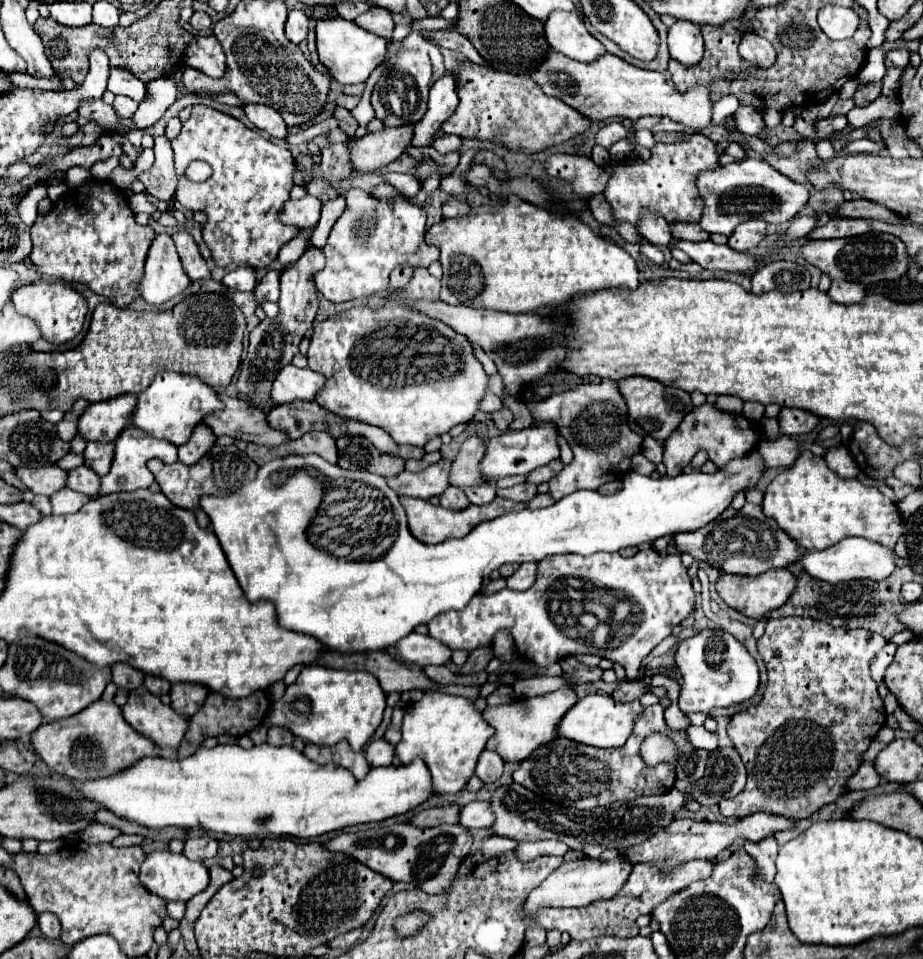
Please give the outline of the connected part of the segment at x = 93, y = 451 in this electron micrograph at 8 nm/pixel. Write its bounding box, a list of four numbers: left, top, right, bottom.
[83,442,113,476]

